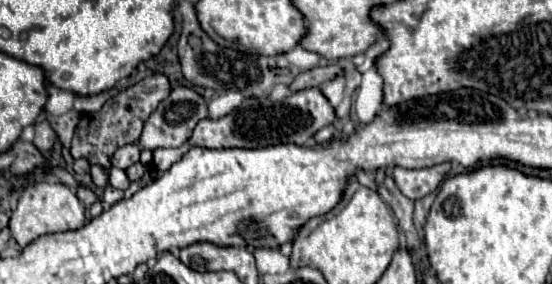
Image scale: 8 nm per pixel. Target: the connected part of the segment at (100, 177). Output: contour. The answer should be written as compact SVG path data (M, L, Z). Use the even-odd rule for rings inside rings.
M92 167L90 175L92 175L92 181L94 181L96 187L104 189L108 185L108 169L104 169L104 167Z

